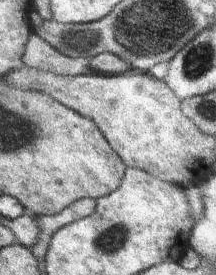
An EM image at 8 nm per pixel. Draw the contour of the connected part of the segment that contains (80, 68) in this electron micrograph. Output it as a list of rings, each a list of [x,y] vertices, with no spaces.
[[[32,33],[27,42],[24,62],[27,67],[63,77],[84,76],[93,73],[90,59],[66,56],[35,33]]]

